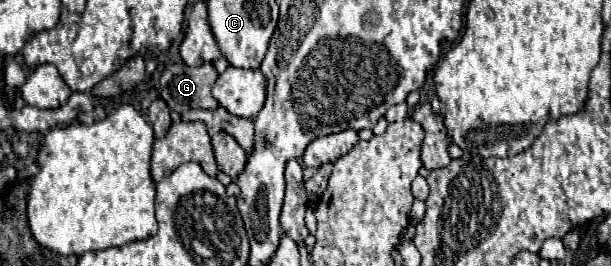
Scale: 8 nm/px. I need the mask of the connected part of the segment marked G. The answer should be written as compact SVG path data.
M176 63L162 73L160 95L168 107L178 113L188 109L216 109L218 101L210 93L216 77L218 73L212 63L204 63L200 67Z

